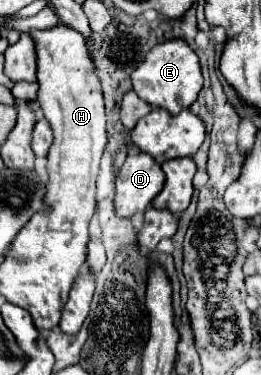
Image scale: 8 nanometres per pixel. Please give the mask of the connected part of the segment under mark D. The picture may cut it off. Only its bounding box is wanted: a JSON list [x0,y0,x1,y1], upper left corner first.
[114,152,164,218]

